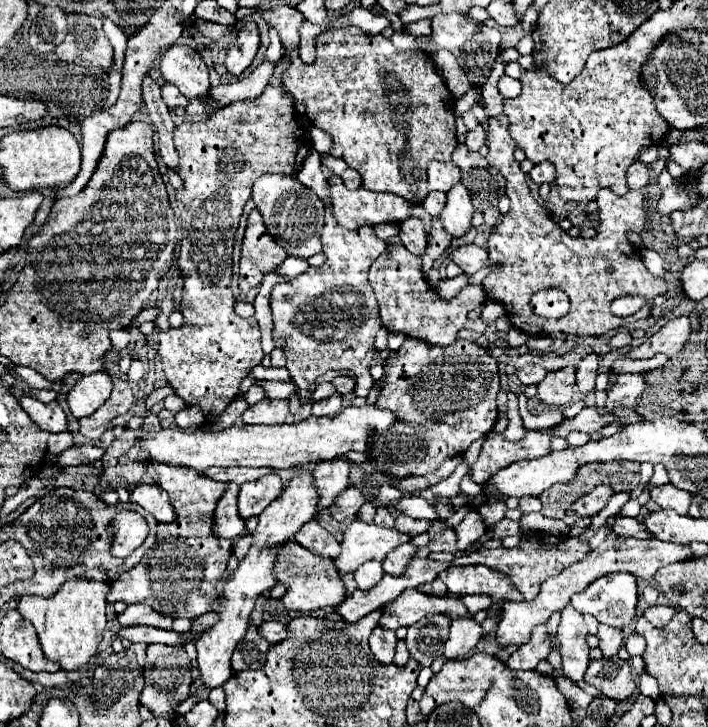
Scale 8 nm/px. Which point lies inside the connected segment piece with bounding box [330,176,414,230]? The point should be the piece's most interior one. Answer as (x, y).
(353, 208)

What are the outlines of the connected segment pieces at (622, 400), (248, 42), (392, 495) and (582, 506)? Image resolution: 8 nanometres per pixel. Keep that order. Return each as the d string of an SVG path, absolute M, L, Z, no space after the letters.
M620 374L616 378L616 384L608 392L606 410L614 408L634 408L636 398L642 396L646 384L640 374Z
M250 22L238 32L236 44L228 50L224 60L226 70L234 76L240 76L252 64L258 48L260 48L260 32L258 32L258 26Z
M380 486L380 488L378 488L378 494L372 496L372 500L374 500L378 506L390 506L390 504L394 504L394 502L400 500L400 498L402 498L402 494L400 494L396 488L392 488L392 486Z
M596 486L590 494L578 498L574 502L574 514L578 516L596 516L610 500L614 490L610 486Z

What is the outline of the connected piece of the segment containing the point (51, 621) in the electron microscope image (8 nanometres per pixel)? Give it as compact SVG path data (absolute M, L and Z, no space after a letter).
M66 580L60 590L52 598L34 598L24 596L18 604L20 614L34 622L40 644L44 648L46 658L58 662L62 670L78 670L84 666L96 652L102 642L102 632L106 628L106 594L110 592L110 584L98 580Z

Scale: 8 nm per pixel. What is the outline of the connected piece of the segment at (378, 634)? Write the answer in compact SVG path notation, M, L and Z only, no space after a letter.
M376 628L370 636L370 650L376 656L378 662L392 664L394 660L394 652L396 652L396 634L394 630L386 630L386 628Z

